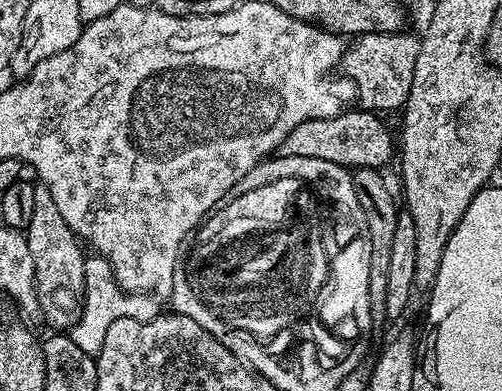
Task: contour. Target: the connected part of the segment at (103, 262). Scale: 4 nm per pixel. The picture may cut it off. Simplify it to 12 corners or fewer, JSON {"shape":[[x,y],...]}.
{"shape":[[106,257],[85,259],[85,302],[71,336],[103,347],[115,319],[146,321],[158,298],[127,293]]}

